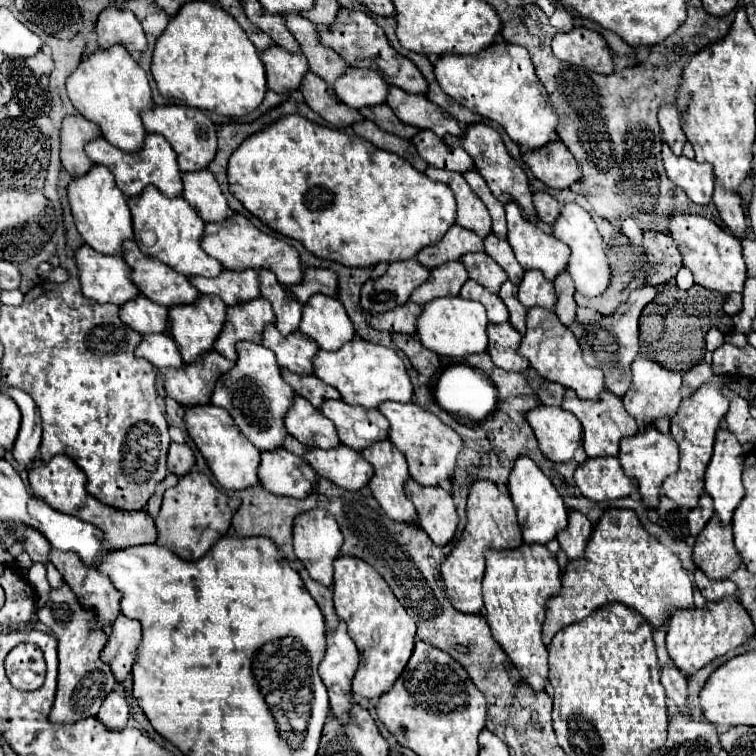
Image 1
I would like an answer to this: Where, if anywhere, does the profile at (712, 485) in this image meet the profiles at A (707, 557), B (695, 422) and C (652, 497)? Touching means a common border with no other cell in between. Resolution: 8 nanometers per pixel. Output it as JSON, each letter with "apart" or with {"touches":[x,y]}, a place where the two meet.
{"A":{"touches":[720,522]},"B":{"touches":[709,460]},"C":"apart"}

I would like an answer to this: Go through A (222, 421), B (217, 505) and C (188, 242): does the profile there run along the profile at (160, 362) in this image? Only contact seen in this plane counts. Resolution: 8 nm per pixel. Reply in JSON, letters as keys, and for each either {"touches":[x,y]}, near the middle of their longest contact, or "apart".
{"A":"apart","B":"apart","C":"apart"}

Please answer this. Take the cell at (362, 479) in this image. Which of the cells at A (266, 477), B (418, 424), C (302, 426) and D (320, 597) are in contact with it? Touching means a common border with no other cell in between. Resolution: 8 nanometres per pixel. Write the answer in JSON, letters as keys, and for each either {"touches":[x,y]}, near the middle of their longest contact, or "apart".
{"A":{"touches":[311,467]},"B":"apart","C":{"touches":[323,448]},"D":"apart"}

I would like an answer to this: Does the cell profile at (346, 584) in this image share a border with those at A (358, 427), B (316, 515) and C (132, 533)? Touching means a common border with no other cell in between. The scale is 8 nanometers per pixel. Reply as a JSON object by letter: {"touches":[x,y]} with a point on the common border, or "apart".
{"A":"apart","B":{"touches":[333,569]},"C":"apart"}

